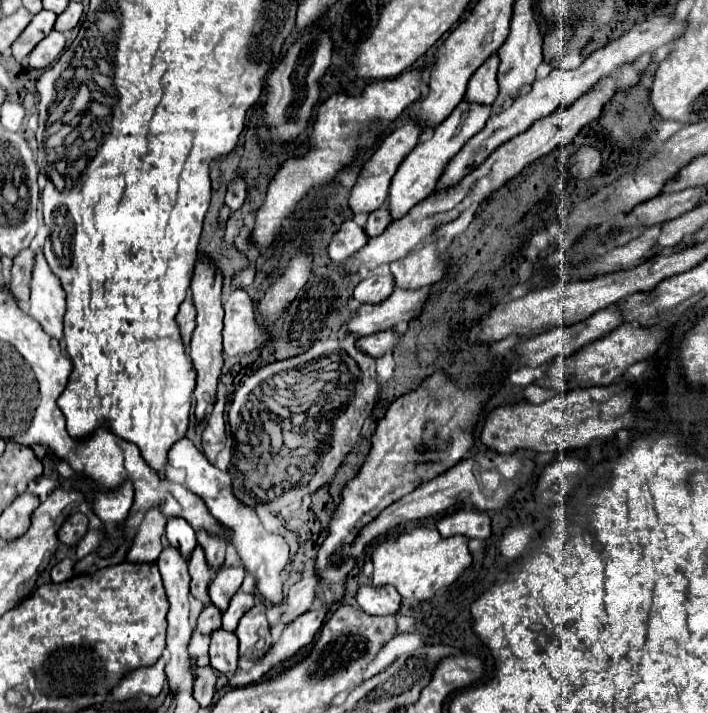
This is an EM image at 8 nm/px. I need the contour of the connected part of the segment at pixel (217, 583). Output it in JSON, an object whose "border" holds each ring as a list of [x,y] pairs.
{"border":[[[222,566],[222,570],[216,572],[214,580],[210,582],[210,600],[222,612],[228,608],[230,598],[240,590],[242,576],[244,576],[244,568],[242,566],[232,566],[232,568]]]}

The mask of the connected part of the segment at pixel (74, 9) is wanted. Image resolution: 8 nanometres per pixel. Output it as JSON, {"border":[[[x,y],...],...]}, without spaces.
{"border":[[[70,2],[70,6],[66,8],[66,12],[62,12],[62,14],[58,16],[54,30],[58,30],[58,32],[74,30],[74,28],[76,28],[76,24],[80,22],[80,18],[82,18],[82,4]]]}

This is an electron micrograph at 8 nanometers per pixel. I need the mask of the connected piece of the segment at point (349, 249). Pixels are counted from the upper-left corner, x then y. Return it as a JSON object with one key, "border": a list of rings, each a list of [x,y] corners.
{"border":[[[346,220],[334,234],[334,238],[328,246],[328,256],[332,262],[342,264],[346,258],[356,254],[366,242],[368,242],[368,236],[364,234],[364,230],[356,222]]]}

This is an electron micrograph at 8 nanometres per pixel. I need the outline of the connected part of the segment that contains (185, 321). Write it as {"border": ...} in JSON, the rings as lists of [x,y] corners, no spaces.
{"border":[[[188,294],[184,298],[184,302],[182,302],[182,306],[180,306],[178,326],[180,326],[180,332],[182,332],[182,340],[188,346],[190,344],[190,336],[192,336],[194,326],[196,326],[196,308],[194,308],[194,302],[192,302],[192,294]]]}

